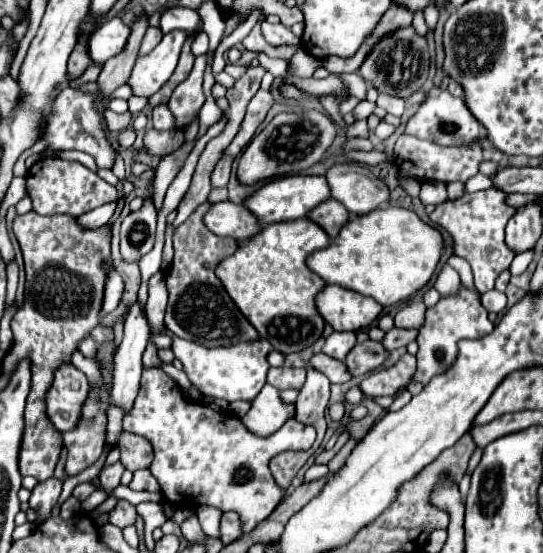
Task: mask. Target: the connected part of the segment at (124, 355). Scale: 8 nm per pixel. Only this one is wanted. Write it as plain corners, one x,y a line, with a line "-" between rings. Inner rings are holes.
135,301
127,319
125,319
125,337
123,337
123,341
121,341
121,345
115,353
115,371
113,371
113,389
111,389
113,403
117,407
121,407
125,415
127,415
127,411
131,411
131,407
135,403
135,395
139,391
139,377
141,377
141,371
143,371
141,357
143,357
147,339
149,339
149,325
147,325
147,319
143,315
141,303

